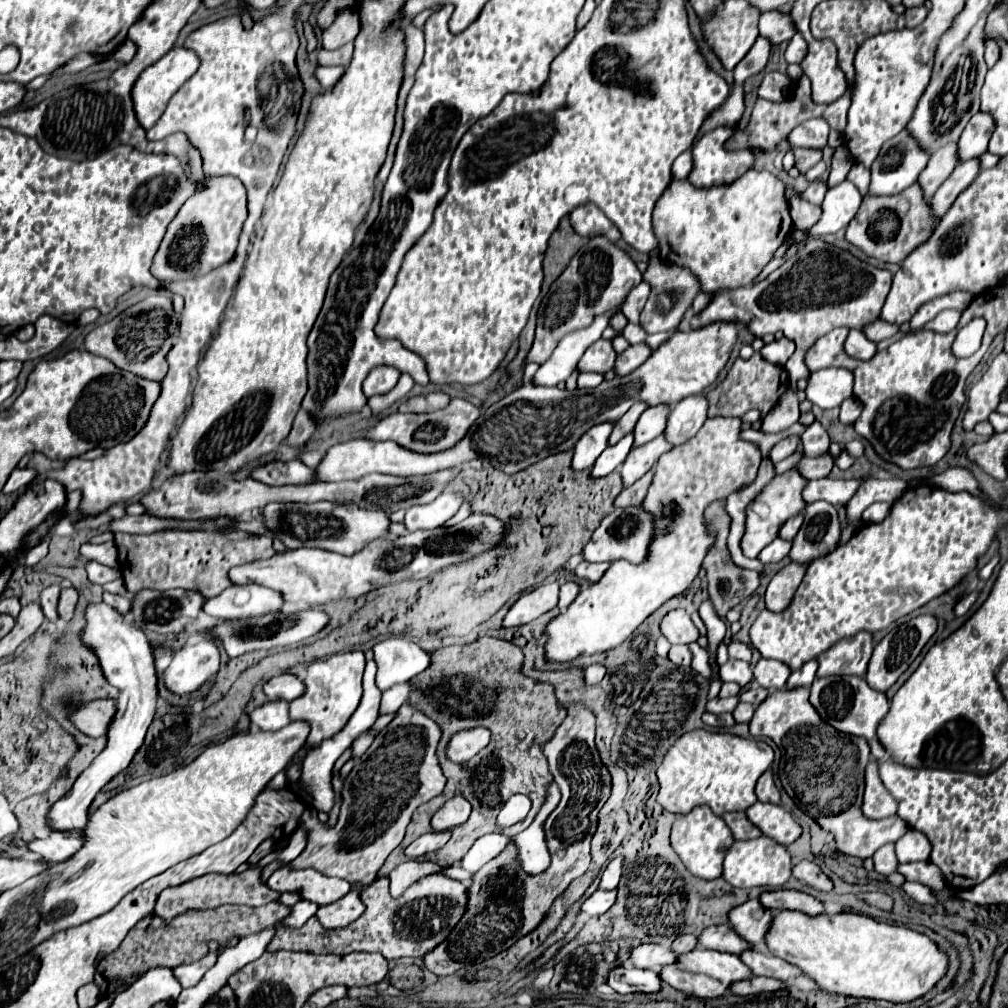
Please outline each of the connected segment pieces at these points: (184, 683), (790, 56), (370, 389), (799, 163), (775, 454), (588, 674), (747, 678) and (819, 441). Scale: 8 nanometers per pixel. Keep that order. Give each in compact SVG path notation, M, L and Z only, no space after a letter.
M210 639L196 645L184 645L172 657L170 667L164 671L162 681L166 689L178 697L198 691L212 675L218 673L220 651Z
M796 33L792 37L792 41L790 41L784 57L786 57L788 63L802 63L802 59L806 57L806 41L804 41L804 37L800 33Z
M376 367L376 371L370 371L370 375L364 381L364 395L372 397L378 393L390 391L400 377L400 371L394 371L394 367Z
M792 149L792 151L794 151L796 167L800 169L800 173L806 173L812 165L816 165L822 159L820 149Z
M798 435L786 437L784 441L780 441L780 443L778 443L778 445L776 445L776 447L770 451L770 459L772 459L774 463L778 463L778 461L782 461L782 459L790 457L790 455L796 451L798 441L800 441L800 437L798 437Z
M594 663L594 665L590 665L590 667L584 669L584 679L586 679L588 685L600 683L604 679L604 675L606 675L606 667L600 665L600 663Z
M728 659L726 665L720 667L720 679L722 681L732 681L740 685L740 691L746 691L746 687L752 681L752 669L746 661L736 661L736 659Z
M817 420L807 427L801 435L801 441L804 455L807 457L819 457L821 454L827 453L831 443L827 432Z

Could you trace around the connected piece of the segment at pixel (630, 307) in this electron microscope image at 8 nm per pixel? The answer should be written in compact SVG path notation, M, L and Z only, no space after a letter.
M636 285L636 287L628 293L628 297L626 297L624 305L622 305L622 313L626 315L626 319L628 319L630 323L638 323L638 315L640 315L640 311L642 311L642 307L644 307L648 295L650 295L650 293L648 293L648 287L646 287L646 293L640 293L640 285Z

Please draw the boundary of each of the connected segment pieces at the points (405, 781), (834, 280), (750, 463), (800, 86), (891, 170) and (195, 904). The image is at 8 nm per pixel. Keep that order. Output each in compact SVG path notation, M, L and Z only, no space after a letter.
M412 703L402 705L396 719L380 731L370 751L354 763L354 769L346 777L336 827L328 829L312 811L302 815L302 827L308 829L310 835L302 855L292 861L292 869L312 867L326 877L338 877L352 885L352 899L347 899L346 894L338 903L318 907L316 917L324 929L344 929L364 913L360 901L362 887L376 881L386 857L402 843L412 811L442 793L446 777L442 775L436 757L440 737L442 729L438 723L418 711Z
M810 239L794 257L760 283L716 291L708 307L690 319L690 325L698 329L712 321L736 321L746 325L754 335L782 331L796 343L796 351L788 359L786 369L790 379L798 381L810 375L804 365L806 349L834 327L862 329L876 321L890 285L890 271L862 263L848 251L832 247L820 239Z
M712 417L706 419L702 429L694 435L694 439L674 447L672 451L664 453L656 467L654 467L654 479L650 483L650 489L642 501L642 507L646 507L648 513L654 515L654 535L648 545L648 555L642 563L634 565L628 561L614 561L604 577L596 583L590 583L582 587L574 603L560 613L556 619L550 621L550 627L546 627L548 643L546 643L546 657L550 661L570 661L580 655L594 655L608 651L616 645L620 645L626 637L634 633L634 629L652 615L660 605L664 605L674 595L680 595L690 587L694 577L698 575L702 561L708 553L708 549L714 545L716 535L708 531L708 525L704 521L704 509L714 501L726 501L728 495L748 487L754 483L762 455L760 449L748 441L740 439L740 417Z
M804 75L796 85L794 85L794 91L790 97L786 97L782 103L770 103L770 101L764 101L764 99L758 99L756 105L754 105L754 111L752 111L752 117L750 117L750 125L746 131L738 131L734 135L734 139L730 139L730 143L726 143L726 147L730 149L742 149L746 145L746 149L754 149L754 147L762 147L762 149L774 149L782 139L786 139L786 135L796 127L800 125L802 121L808 121L812 117L822 117L828 121L828 125L832 129L836 129L838 133L844 131L846 127L846 111L848 111L848 105L850 105L850 87L846 89L846 93L830 103L830 105L816 105L812 101L812 91L810 91L810 83L808 83L808 77Z
M904 129L894 139L886 141L878 159L872 163L872 195L896 195L910 187L930 155L918 145L918 141Z
M246 869L244 873L234 873L234 875L204 875L202 879L194 879L190 883L184 883L182 887L170 887L166 891L162 891L162 895L158 897L156 903L156 915L160 919L164 919L164 923L170 923L174 917L186 913L186 911L194 911L194 909L214 909L220 905L228 905L228 903L236 903L236 905L248 905L248 907L260 907L266 905L274 899L278 899L280 895L276 891L270 891L268 885L260 883L258 879L260 869Z

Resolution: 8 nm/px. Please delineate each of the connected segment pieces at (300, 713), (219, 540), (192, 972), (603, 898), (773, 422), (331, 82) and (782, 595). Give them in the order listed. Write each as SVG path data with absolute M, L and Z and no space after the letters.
M348 651L336 653L328 659L318 659L308 665L308 673L304 679L306 691L302 697L290 703L290 719L302 719L310 723L310 743L320 743L330 735L336 735L344 725L346 719L354 713L362 697L362 673L364 673L364 653L362 651Z
M166 529L150 535L114 535L118 547L118 563L130 593L142 587L168 591L168 589L188 589L198 591L204 599L216 597L232 583L226 581L226 571L230 567L250 563L256 559L268 559L274 555L272 537L252 535L252 533L216 533L216 531L182 531Z
M214 945L214 947L210 947L210 951L208 951L208 955L206 957L202 957L200 961L196 961L196 963L190 963L190 965L180 965L180 967L176 967L172 973L174 973L174 977L178 979L178 983L182 985L182 987L192 987L192 985L196 985L200 979L202 979L202 975L216 963L216 957L218 957L220 953L218 953L218 945Z
M598 889L594 895L590 895L584 903L582 903L582 913L586 913L588 917L594 915L602 915L604 911L608 911L616 901L616 889L612 891L602 891Z
M788 387L781 396L775 407L766 415L761 423L760 431L764 433L778 433L788 429L798 422L798 396L795 387Z
M318 67L314 75L324 89L330 89L336 85L336 81L342 77L342 73L344 73L342 67Z
M790 563L772 577L765 593L765 604L768 611L784 611L790 605L794 591L798 589L798 585L806 573L806 567L808 565Z

